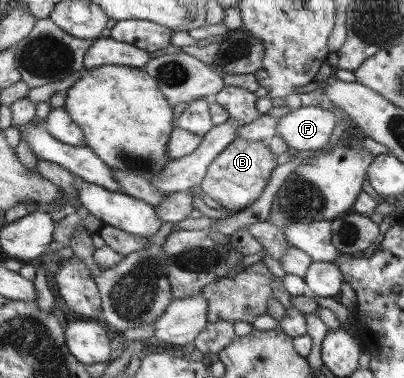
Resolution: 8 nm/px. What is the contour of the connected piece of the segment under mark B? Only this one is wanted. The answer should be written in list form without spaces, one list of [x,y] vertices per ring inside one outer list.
[[[235,138],[211,160],[201,180],[201,191],[230,214],[242,211],[261,196],[260,192],[265,188],[266,178],[269,178],[270,170],[276,166],[275,159],[276,155],[272,158],[272,154],[264,148],[264,142]]]

